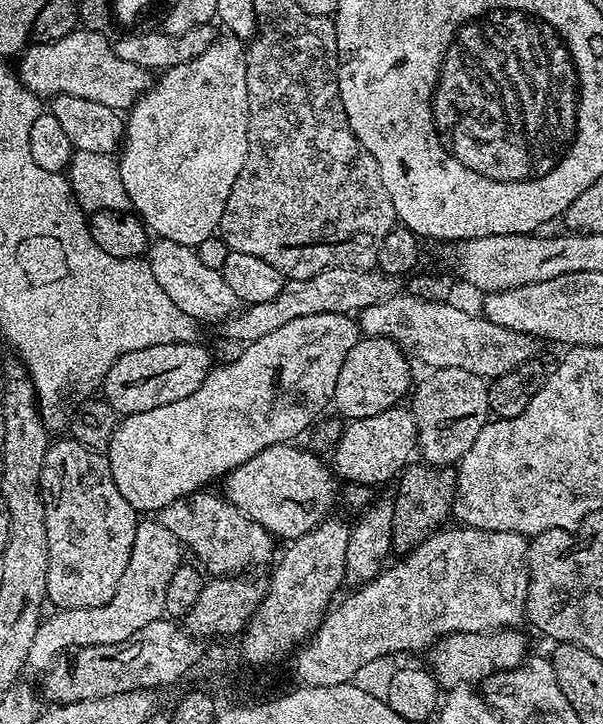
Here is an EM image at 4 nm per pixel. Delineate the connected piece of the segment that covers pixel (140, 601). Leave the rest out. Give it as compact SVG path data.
M141 519L134 530L134 546L130 550L130 562L126 562L126 574L122 574L122 582L118 582L114 598L97 608L61 608L53 611L53 616L45 615L38 626L38 634L34 634L27 667L43 674L57 657L69 650L126 642L126 638L138 634L142 626L150 626L150 622L161 619L166 606L166 586L170 586L170 577L182 563L180 551L180 539L170 534L159 519Z

